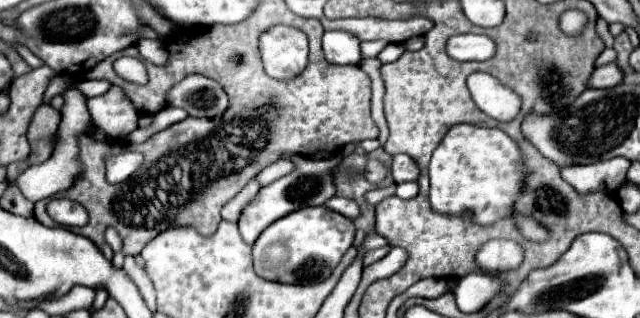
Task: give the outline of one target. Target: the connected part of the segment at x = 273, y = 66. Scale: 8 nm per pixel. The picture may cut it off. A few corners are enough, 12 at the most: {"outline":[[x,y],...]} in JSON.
{"outline":[[275,25],[259,53],[271,77],[291,79],[308,63],[306,42]]}

